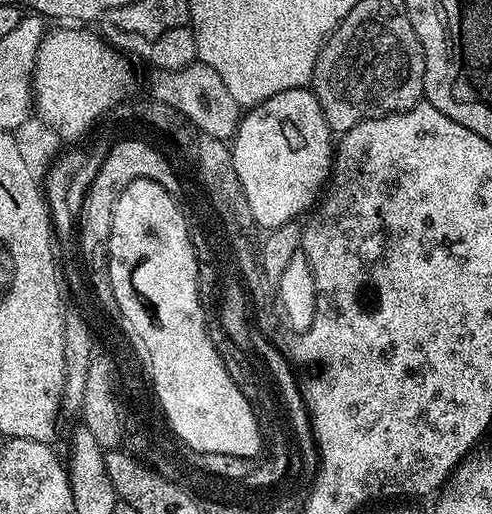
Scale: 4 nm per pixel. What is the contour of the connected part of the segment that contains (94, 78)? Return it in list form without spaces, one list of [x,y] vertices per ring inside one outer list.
[[[76,25],[57,27],[60,27],[57,31],[49,30],[45,34],[36,53],[35,65],[40,71],[37,88],[32,93],[40,92],[40,99],[34,103],[34,111],[59,135],[76,135],[122,93],[122,87],[130,76],[129,64],[104,51],[88,29],[79,31]]]

